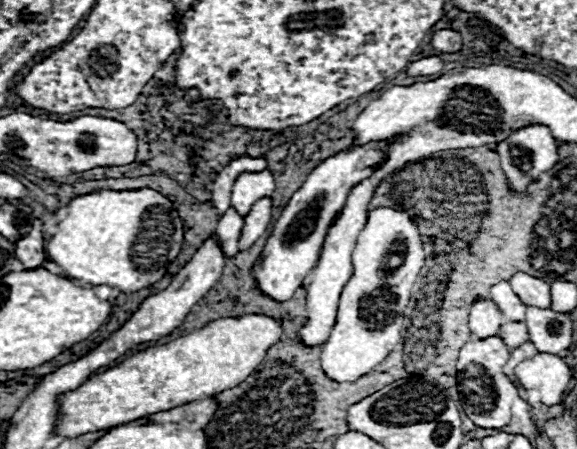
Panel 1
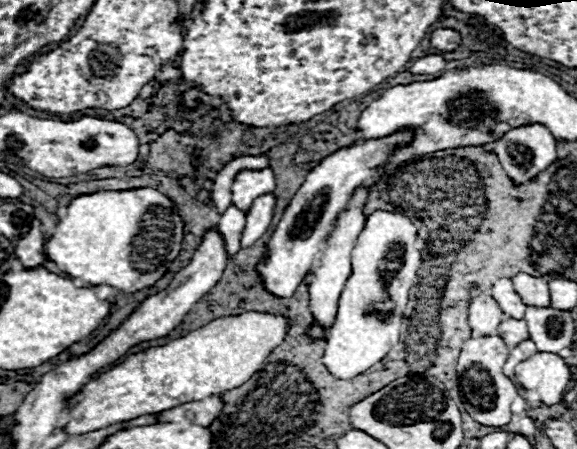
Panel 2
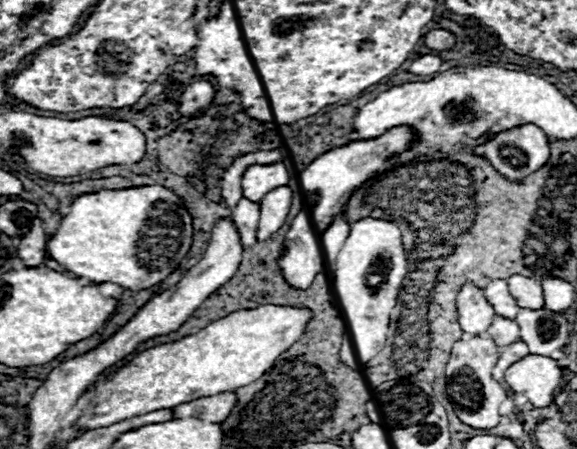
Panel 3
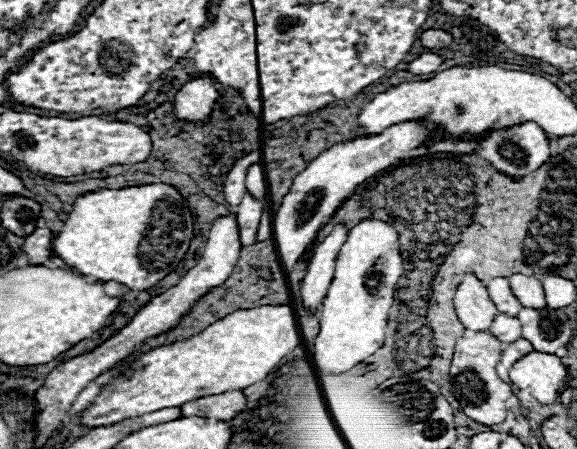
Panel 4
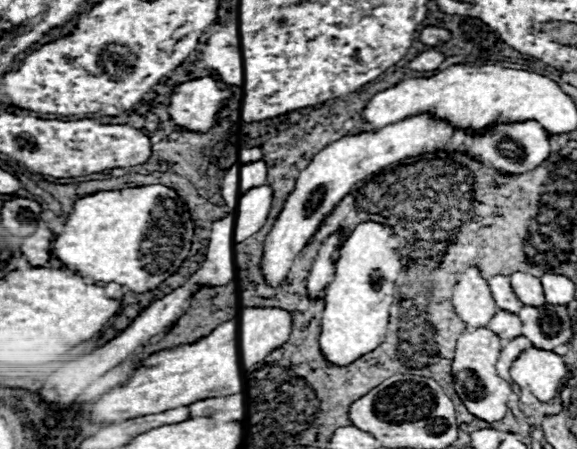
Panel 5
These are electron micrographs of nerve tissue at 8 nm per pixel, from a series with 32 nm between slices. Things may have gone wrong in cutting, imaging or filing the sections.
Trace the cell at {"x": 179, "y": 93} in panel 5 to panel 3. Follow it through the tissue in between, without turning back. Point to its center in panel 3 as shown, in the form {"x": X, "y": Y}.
{"x": 199, "y": 96}

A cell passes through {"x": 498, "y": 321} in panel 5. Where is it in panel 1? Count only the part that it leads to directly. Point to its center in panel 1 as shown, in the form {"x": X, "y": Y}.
{"x": 514, "y": 334}

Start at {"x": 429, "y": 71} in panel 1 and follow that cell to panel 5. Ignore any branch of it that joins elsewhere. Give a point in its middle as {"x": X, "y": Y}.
{"x": 429, "y": 60}

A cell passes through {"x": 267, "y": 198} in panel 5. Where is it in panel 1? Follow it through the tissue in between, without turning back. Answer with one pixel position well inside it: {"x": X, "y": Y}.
{"x": 257, "y": 223}

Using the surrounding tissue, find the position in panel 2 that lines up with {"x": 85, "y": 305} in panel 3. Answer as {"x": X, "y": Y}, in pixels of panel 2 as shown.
{"x": 80, "y": 307}

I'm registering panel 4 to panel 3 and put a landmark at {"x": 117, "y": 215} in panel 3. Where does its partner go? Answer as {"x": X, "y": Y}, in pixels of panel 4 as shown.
{"x": 121, "y": 215}

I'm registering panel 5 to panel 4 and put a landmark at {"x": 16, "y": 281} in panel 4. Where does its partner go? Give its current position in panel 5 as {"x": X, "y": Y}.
{"x": 16, "y": 283}

